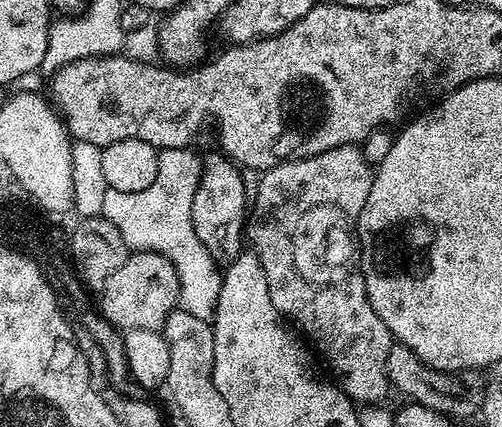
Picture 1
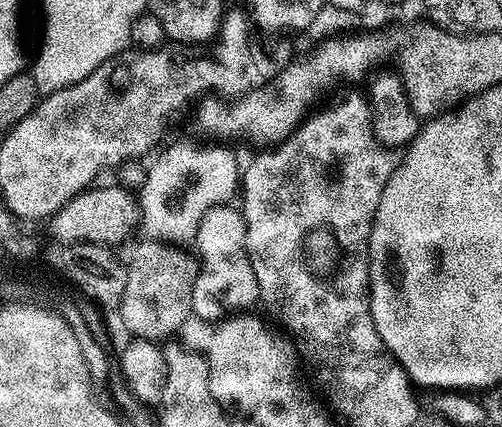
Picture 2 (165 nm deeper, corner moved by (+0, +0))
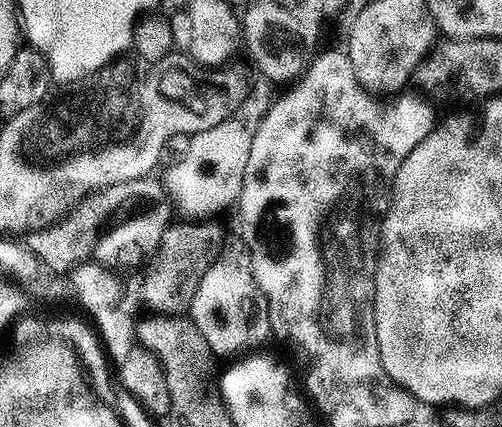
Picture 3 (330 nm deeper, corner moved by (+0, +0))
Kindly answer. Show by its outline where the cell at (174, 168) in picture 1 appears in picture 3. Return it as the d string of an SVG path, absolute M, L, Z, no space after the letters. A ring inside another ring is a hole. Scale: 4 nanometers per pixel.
M229 118L210 130L202 130L187 141L188 149L177 164L168 168L162 183L171 196L175 209L185 212L188 218L210 218L222 208L237 203L242 190L242 178L246 174L246 158L250 158L252 132Z

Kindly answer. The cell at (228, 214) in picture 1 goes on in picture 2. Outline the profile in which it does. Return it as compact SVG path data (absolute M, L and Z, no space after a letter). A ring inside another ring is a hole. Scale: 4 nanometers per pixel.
M228 202L216 203L208 208L198 226L198 234L194 241L194 252L198 257L198 271L194 282L194 294L192 295L192 311L195 319L212 320L218 322L231 310L238 310L242 304L248 304L259 297L260 287L254 274L254 266L248 257L246 250L246 226L244 214L239 207L231 208Z

